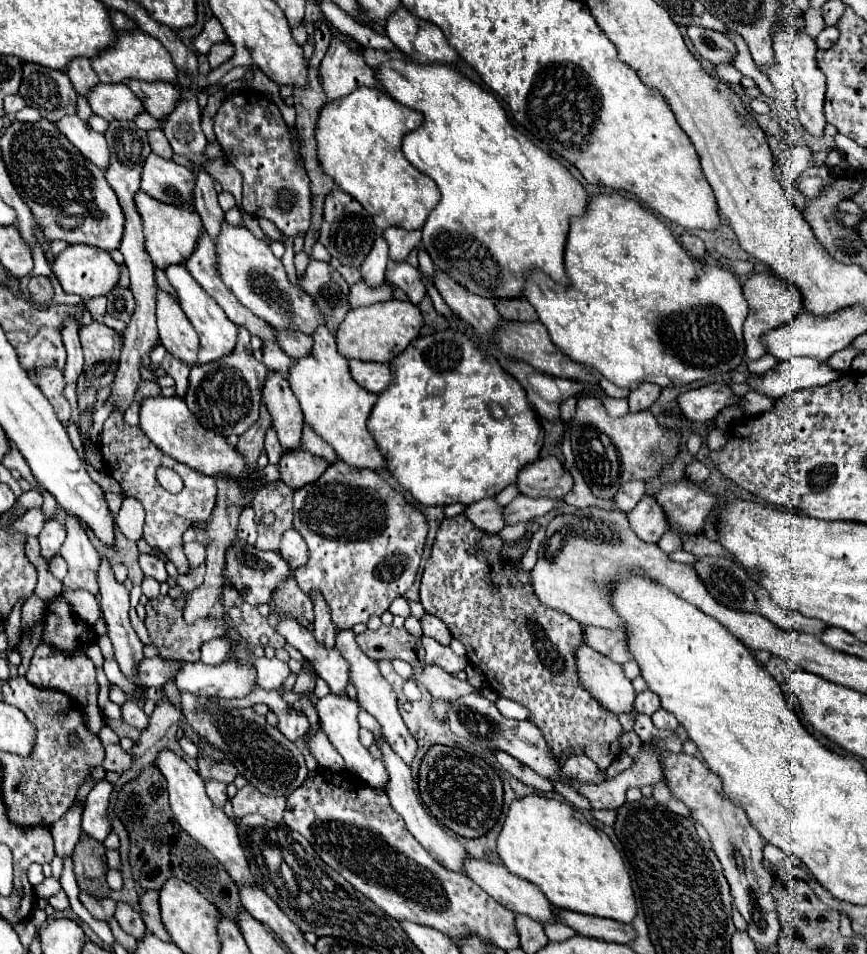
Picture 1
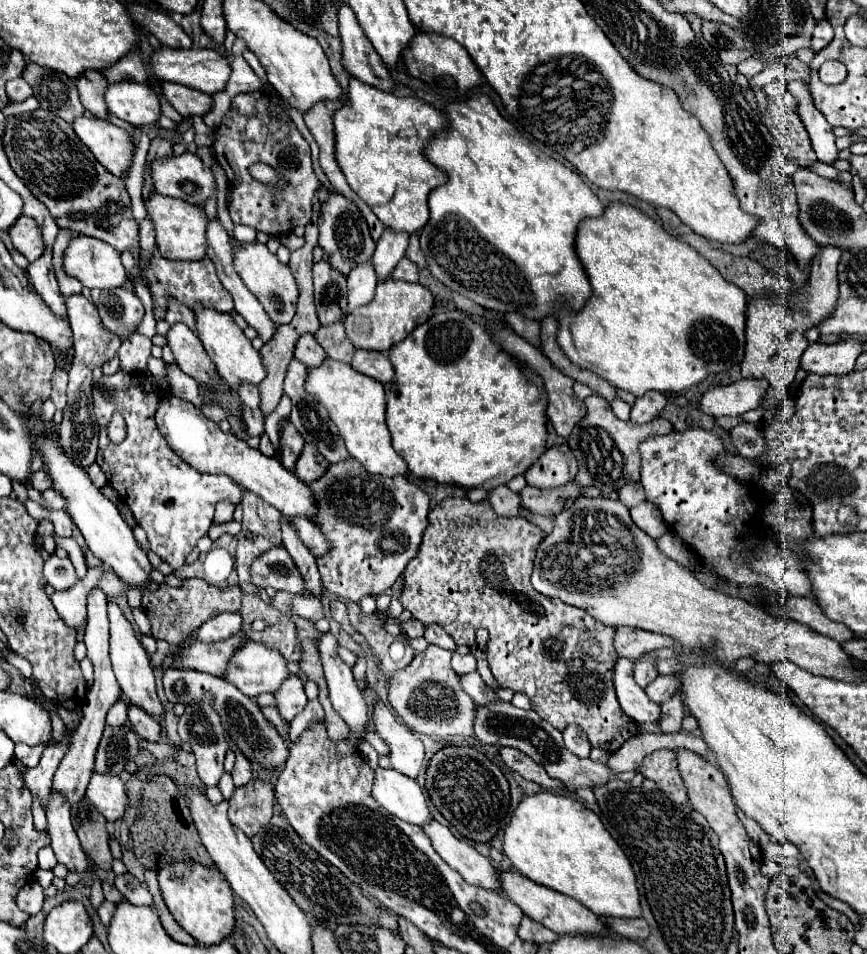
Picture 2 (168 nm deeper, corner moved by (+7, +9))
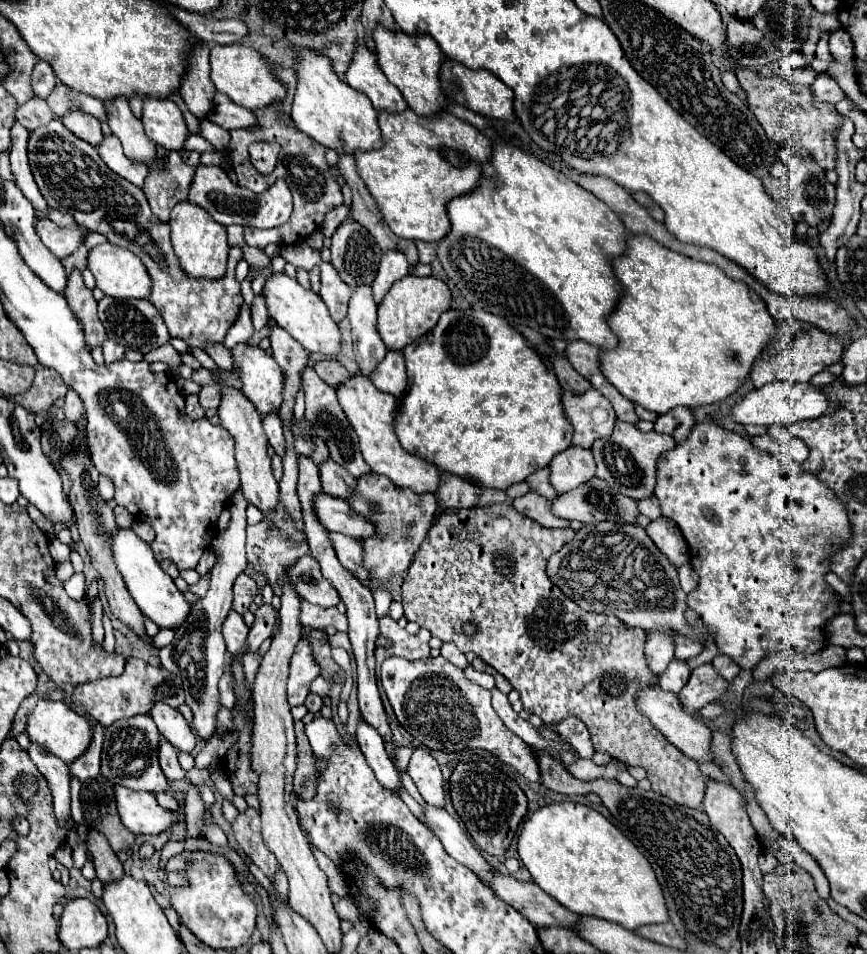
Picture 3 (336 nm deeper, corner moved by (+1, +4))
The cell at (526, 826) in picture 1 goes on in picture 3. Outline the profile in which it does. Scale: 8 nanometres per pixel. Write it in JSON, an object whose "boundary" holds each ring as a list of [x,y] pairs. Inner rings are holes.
{"boundary":[[[563,801],[539,807],[523,823],[517,853],[533,881],[573,913],[603,917],[625,929],[667,921],[665,899],[649,861],[611,821],[587,805]]]}

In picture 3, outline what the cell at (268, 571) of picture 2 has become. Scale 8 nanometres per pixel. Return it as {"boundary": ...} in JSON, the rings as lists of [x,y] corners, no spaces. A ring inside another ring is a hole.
{"boundary":[[[303,555],[287,569],[289,581],[301,599],[321,607],[333,607],[335,603],[339,603],[335,589],[329,585],[329,581],[323,579],[321,569],[317,561],[313,561],[313,557]]]}

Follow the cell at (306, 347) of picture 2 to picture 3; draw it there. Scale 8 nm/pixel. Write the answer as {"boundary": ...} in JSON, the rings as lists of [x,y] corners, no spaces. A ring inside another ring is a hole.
{"boundary":[[[337,359],[317,361],[317,363],[315,363],[315,371],[317,371],[317,375],[319,375],[323,381],[327,381],[327,383],[333,385],[333,387],[351,377],[349,371],[347,371]]]}

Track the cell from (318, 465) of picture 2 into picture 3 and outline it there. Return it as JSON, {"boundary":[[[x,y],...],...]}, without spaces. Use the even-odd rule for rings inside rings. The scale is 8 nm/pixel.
{"boundary":[[[327,459],[319,465],[319,475],[323,491],[333,497],[347,497],[353,491],[355,477],[345,473],[345,469],[341,469],[341,465],[337,465],[333,459]]]}

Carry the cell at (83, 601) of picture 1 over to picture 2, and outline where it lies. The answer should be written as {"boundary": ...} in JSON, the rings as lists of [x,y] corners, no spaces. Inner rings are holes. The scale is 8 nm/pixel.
{"boundary":[[[51,554],[49,560],[45,560],[43,574],[47,578],[47,584],[51,584],[55,590],[67,590],[71,584],[77,582],[75,568],[73,568],[71,560],[59,558],[55,554]]]}

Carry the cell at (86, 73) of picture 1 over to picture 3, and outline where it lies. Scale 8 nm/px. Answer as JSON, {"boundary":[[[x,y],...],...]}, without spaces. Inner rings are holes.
{"boundary":[[[115,97],[103,101],[103,105],[107,113],[107,123],[113,135],[121,141],[125,155],[133,161],[143,161],[147,165],[157,159],[155,143],[145,137],[141,121],[129,109],[129,101],[125,101],[125,97]]]}

